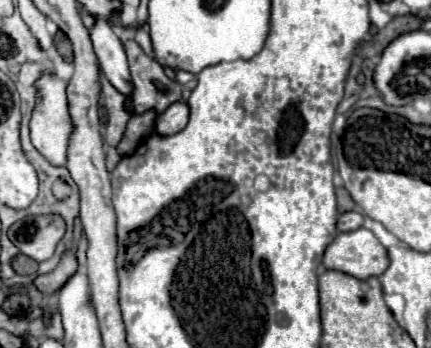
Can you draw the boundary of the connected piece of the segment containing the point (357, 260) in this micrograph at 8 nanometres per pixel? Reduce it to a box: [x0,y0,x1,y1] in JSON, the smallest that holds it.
[322,227,388,279]

